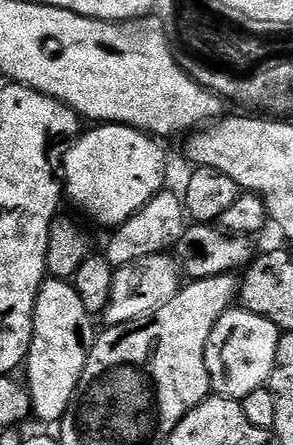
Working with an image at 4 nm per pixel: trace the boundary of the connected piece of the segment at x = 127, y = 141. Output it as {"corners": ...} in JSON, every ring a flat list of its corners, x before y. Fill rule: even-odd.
{"corners":[[97,123,81,131,75,140,69,143,62,156,62,188,68,196,96,224,105,224,108,230,115,230,125,224,132,215,150,198,165,191,164,184,164,152,157,141,149,133,139,128,127,128,125,124]]}

